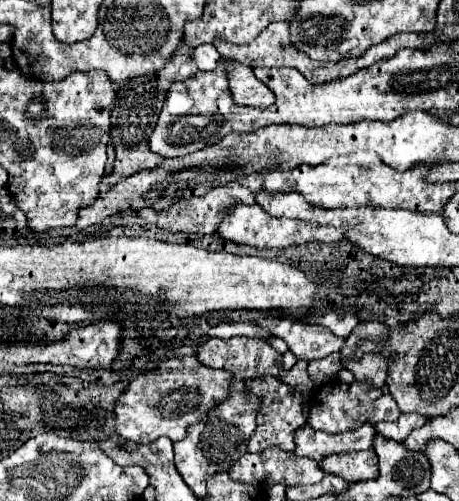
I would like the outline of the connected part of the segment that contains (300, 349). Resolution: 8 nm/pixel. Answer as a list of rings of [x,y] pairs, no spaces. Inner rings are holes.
[[[287,317],[261,319],[257,325],[267,327],[275,337],[283,339],[297,359],[307,361],[323,359],[329,353],[339,351],[345,341],[321,325],[305,325],[303,321],[291,321]]]

